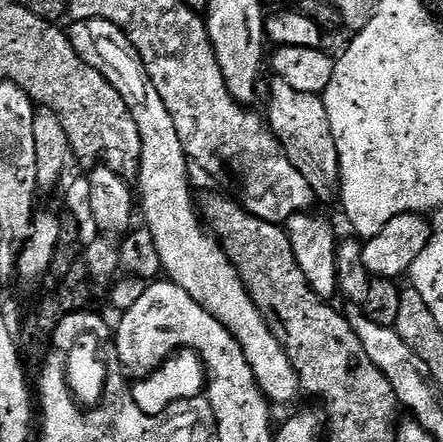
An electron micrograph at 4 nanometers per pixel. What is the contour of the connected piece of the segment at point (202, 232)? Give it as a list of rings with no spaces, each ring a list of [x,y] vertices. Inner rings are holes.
[[[103,18],[80,20],[79,22],[71,21],[69,25],[68,37],[76,48],[76,52],[89,66],[96,68],[96,72],[100,72],[100,76],[104,76],[104,80],[108,80],[108,84],[112,84],[112,88],[116,88],[116,92],[120,92],[124,104],[128,104],[132,120],[136,120],[136,128],[140,134],[140,144],[142,145],[142,155],[138,158],[136,171],[136,179],[138,178],[136,194],[140,199],[140,218],[146,221],[143,222],[145,229],[150,231],[165,277],[180,288],[184,288],[184,292],[188,292],[188,296],[192,296],[192,300],[196,300],[196,304],[200,304],[200,308],[204,308],[212,317],[220,320],[220,324],[224,324],[224,328],[228,328],[228,332],[240,344],[240,348],[248,360],[248,368],[252,368],[252,376],[256,376],[256,384],[266,397],[267,402],[271,404],[279,402],[282,406],[288,405],[294,397],[299,397],[300,394],[298,373],[292,368],[292,362],[288,360],[288,356],[280,342],[276,340],[276,336],[272,336],[272,332],[266,321],[260,316],[256,304],[248,296],[238,275],[238,269],[228,260],[218,239],[204,225],[199,211],[196,209],[196,198],[194,202],[193,196],[190,195],[190,174],[186,171],[188,159],[180,144],[180,136],[176,136],[176,124],[172,124],[172,116],[168,116],[168,108],[164,108],[164,100],[160,100],[156,88],[147,79],[146,70],[138,59],[134,45],[121,28]]]

